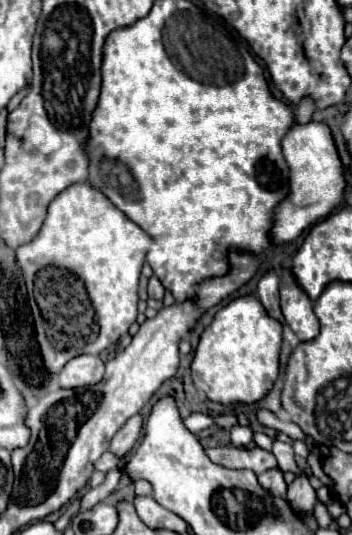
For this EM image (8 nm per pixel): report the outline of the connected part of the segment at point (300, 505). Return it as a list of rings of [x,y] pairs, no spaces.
[[[300,469],[296,479],[290,483],[286,499],[290,501],[290,505],[296,511],[312,511],[312,507],[316,505],[316,501],[318,501],[316,499],[316,489],[310,485],[308,473],[304,469]]]

